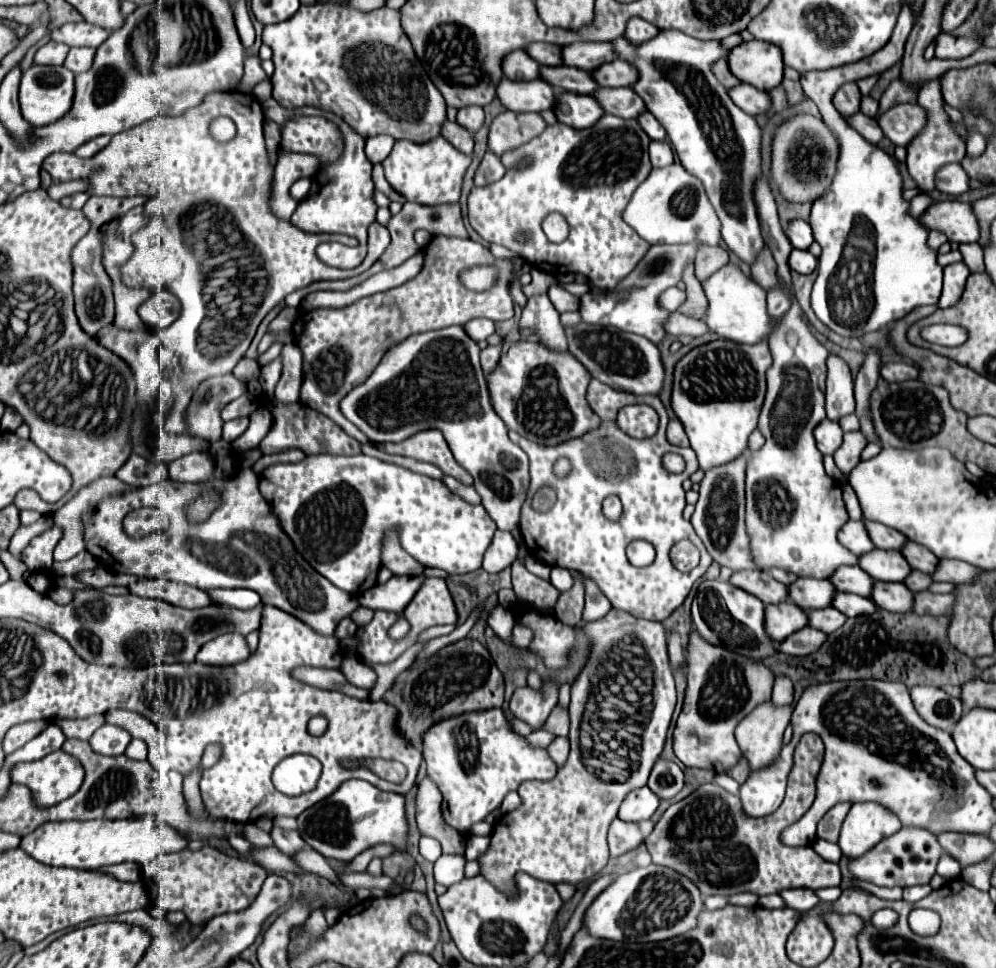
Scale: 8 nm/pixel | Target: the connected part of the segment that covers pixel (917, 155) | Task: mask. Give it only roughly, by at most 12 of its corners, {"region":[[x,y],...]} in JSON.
{"region":[[939,78],[921,86],[929,128],[907,146],[907,170],[921,190],[961,162],[966,144],[949,123]]}

